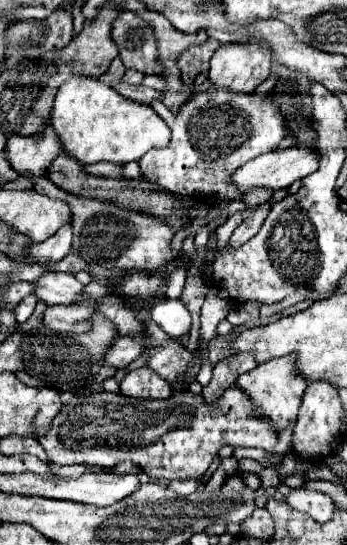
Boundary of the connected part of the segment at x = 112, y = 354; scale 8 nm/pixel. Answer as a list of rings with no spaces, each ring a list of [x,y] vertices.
[[[116,338],[114,344],[104,354],[104,364],[110,368],[126,368],[132,360],[142,354],[142,344],[132,342],[130,338]]]

